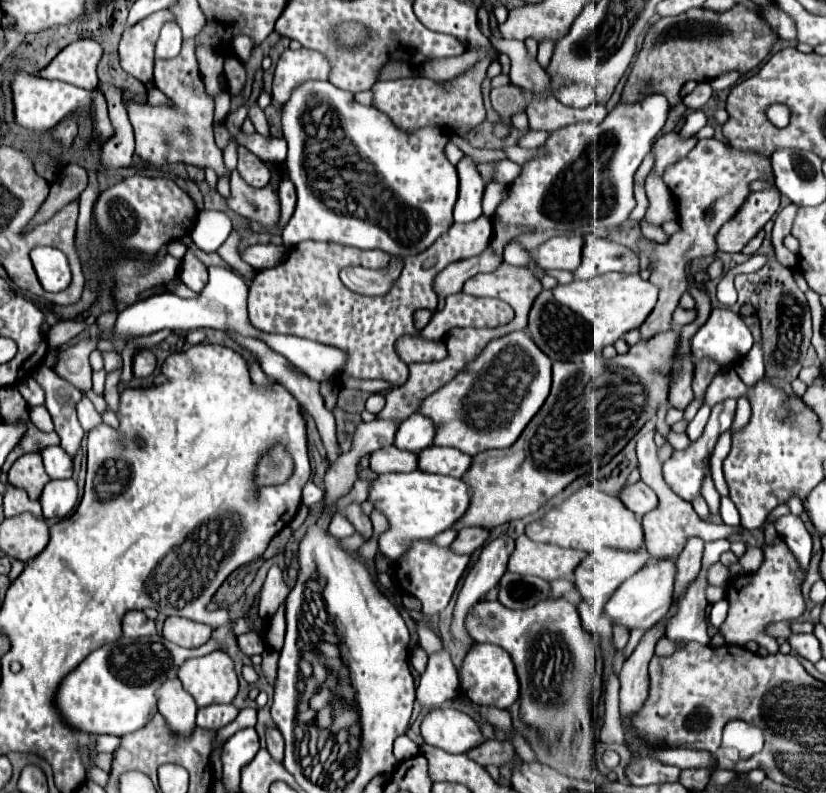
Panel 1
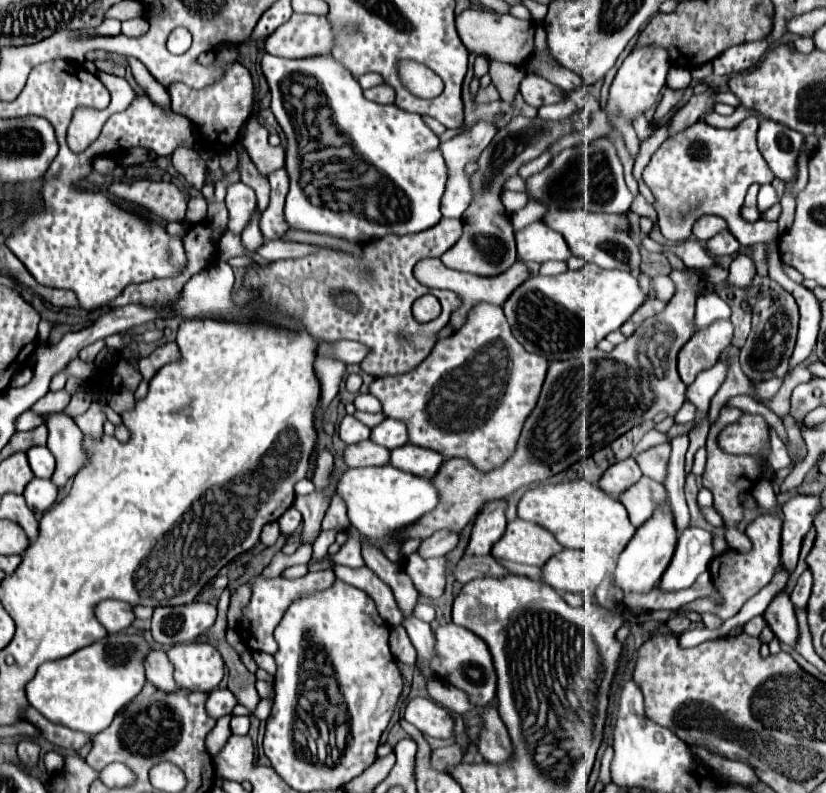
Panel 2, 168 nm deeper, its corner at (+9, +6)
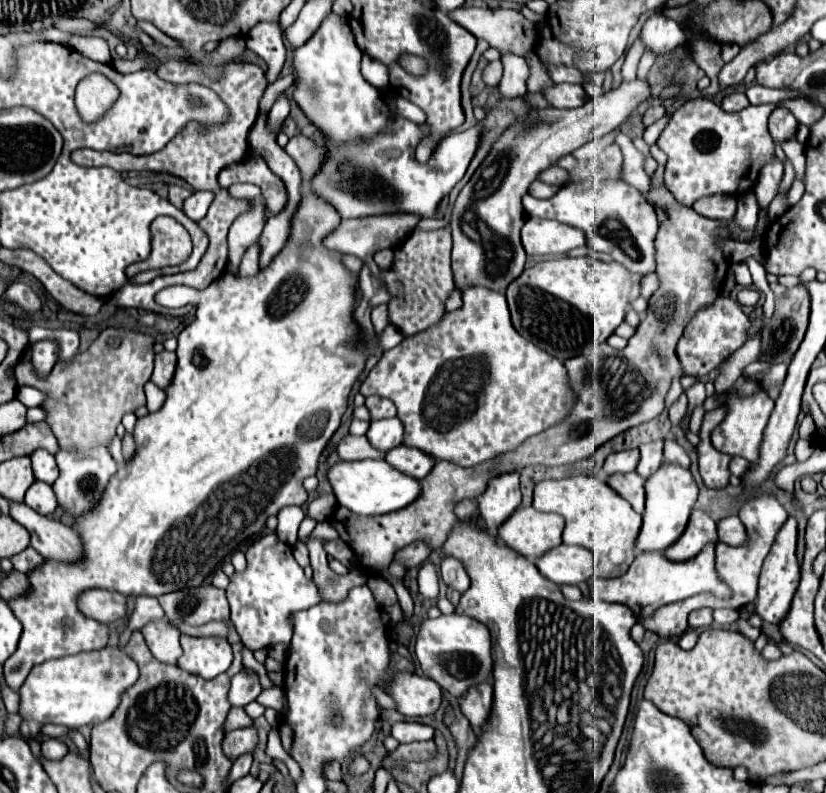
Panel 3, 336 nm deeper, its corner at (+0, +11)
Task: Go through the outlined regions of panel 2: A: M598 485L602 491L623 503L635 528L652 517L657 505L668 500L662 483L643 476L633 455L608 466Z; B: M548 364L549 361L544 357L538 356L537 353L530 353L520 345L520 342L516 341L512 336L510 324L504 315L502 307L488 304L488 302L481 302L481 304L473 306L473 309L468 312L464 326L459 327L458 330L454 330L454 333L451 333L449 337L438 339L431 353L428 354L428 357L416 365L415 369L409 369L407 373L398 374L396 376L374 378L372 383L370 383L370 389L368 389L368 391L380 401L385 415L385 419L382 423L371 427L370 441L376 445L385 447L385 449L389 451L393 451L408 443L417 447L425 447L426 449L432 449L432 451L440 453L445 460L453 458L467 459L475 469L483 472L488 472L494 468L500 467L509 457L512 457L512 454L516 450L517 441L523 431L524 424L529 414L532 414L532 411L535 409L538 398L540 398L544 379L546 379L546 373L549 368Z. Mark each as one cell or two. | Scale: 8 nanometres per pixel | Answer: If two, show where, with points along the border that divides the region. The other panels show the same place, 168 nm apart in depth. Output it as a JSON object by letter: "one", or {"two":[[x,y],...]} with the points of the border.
{"A":{"two":[[642,475],[629,487],[616,497]]},"B":{"two":[[385,418],[395,418],[406,426],[408,442]]}}

